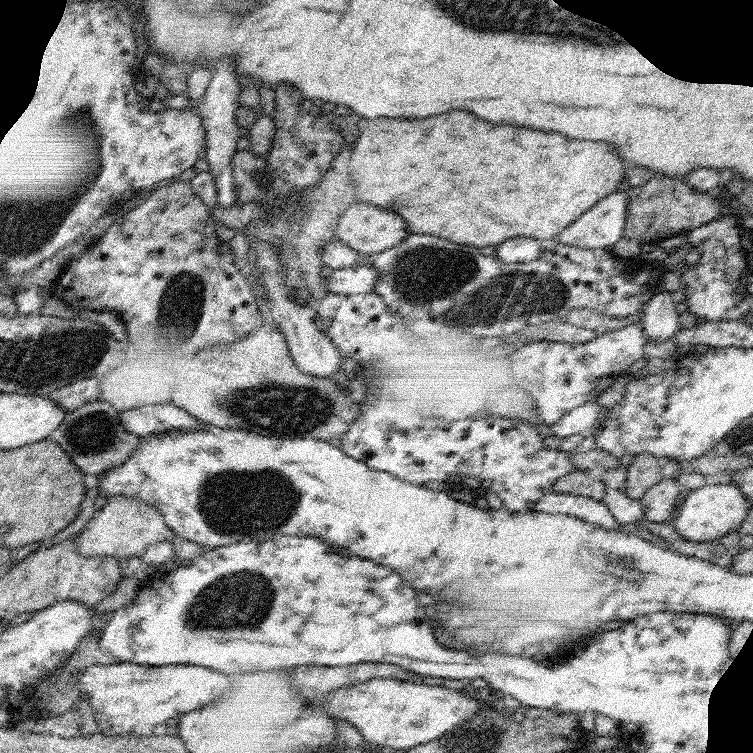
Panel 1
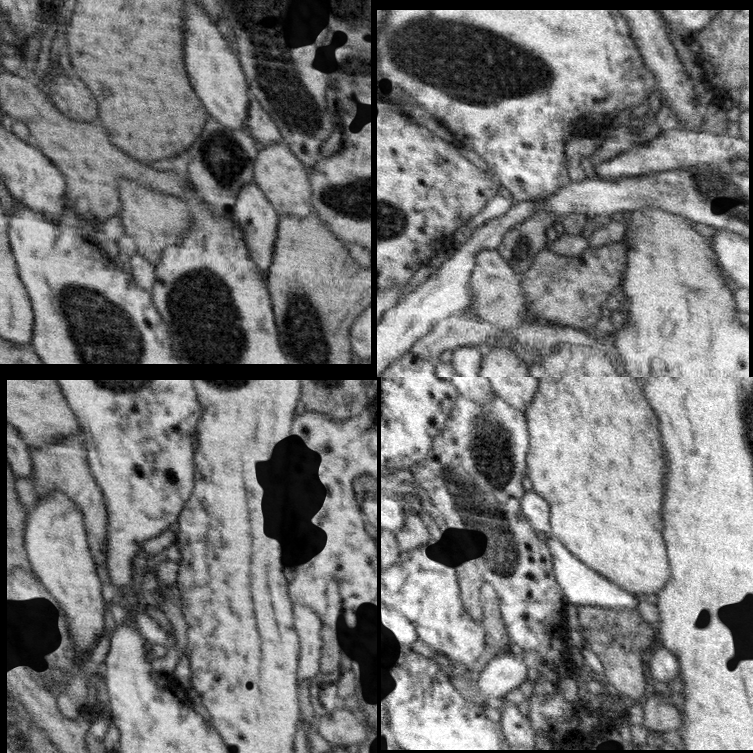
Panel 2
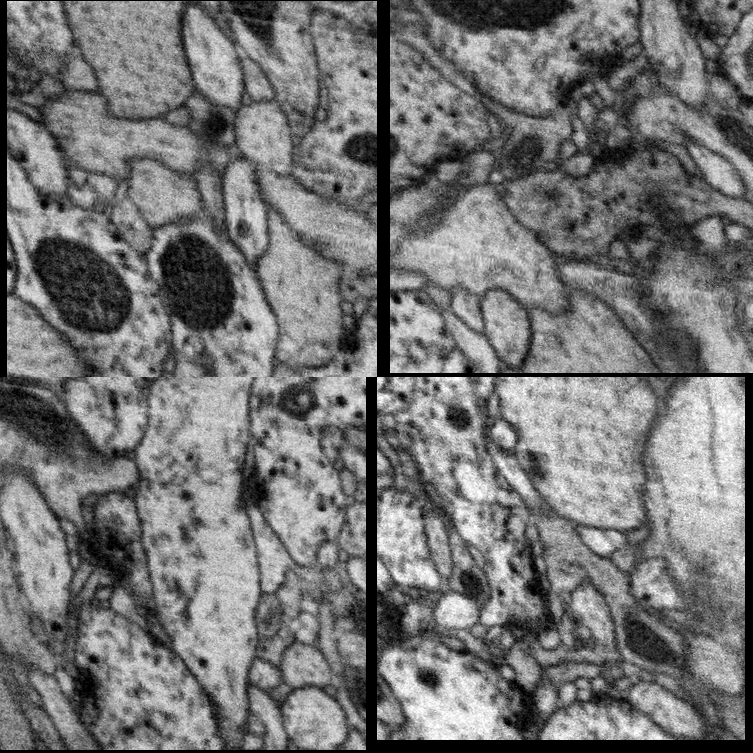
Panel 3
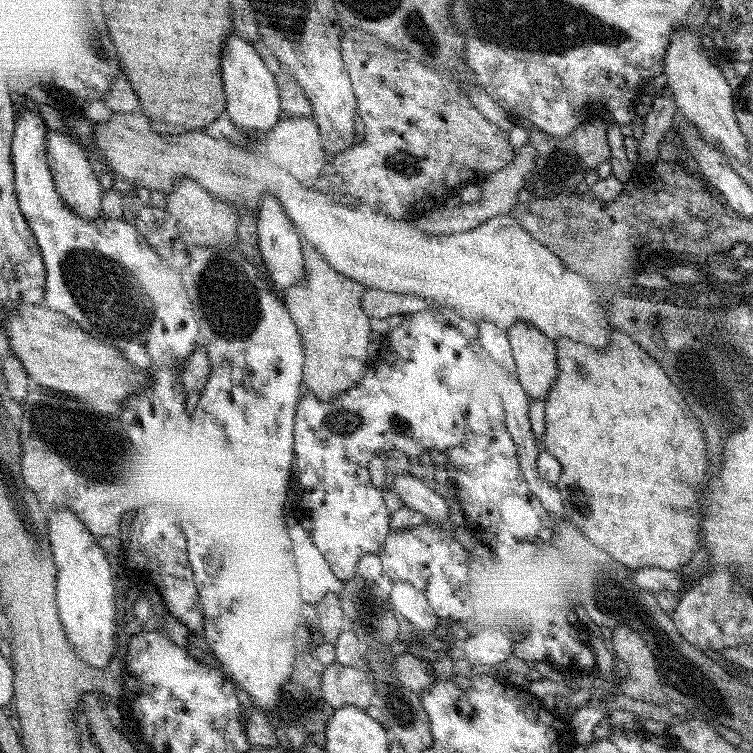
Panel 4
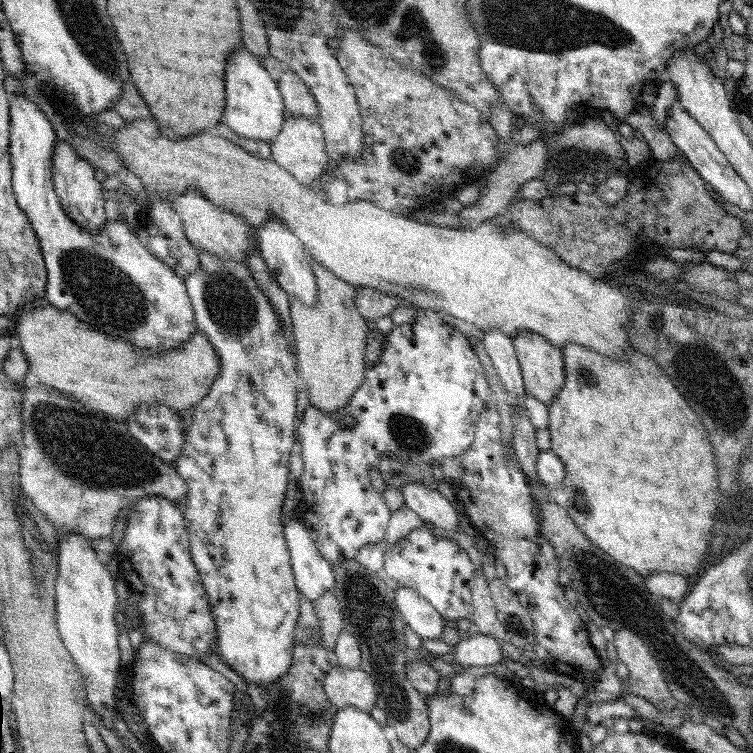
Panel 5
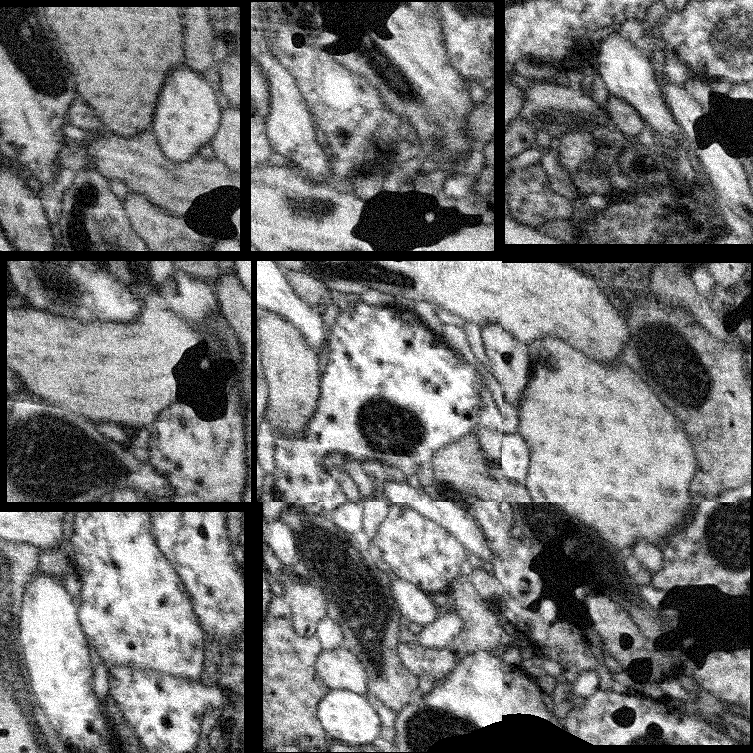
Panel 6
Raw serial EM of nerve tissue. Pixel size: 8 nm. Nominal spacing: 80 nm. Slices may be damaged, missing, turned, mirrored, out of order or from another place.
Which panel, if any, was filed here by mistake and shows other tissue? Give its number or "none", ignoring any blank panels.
none

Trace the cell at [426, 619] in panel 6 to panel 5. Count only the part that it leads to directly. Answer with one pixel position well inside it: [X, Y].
[422, 617]

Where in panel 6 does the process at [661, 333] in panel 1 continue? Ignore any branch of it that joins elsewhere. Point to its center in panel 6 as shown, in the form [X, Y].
[443, 630]

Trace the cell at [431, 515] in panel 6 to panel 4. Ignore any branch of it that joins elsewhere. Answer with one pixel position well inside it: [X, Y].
[416, 494]

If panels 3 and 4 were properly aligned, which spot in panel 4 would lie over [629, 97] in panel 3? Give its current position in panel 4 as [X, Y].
[654, 122]

